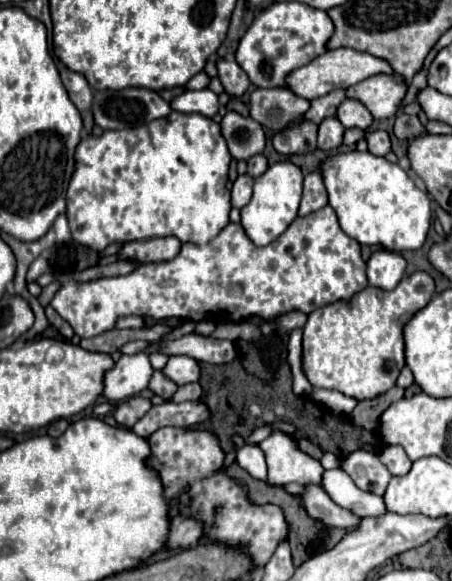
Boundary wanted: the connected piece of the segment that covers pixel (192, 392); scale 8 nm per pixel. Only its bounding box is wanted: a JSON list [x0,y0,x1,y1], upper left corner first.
[173,383,201,401]

